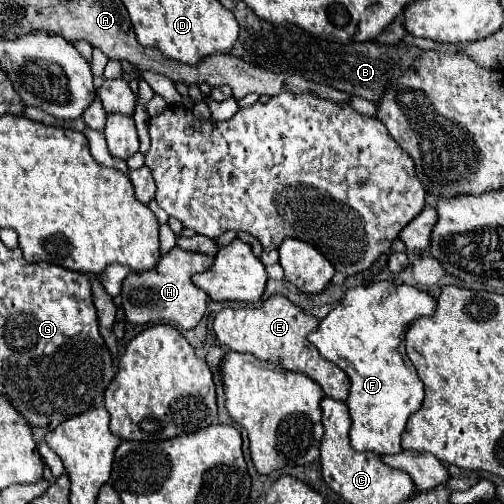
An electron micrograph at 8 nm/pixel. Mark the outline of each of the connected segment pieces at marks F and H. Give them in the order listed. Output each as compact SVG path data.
M378 282L372 286L358 286L350 288L342 302L320 322L318 330L310 332L308 340L318 348L320 356L334 362L350 376L350 396L346 400L352 416L350 428L350 444L358 452L374 452L374 454L398 454L402 452L400 440L406 428L406 422L412 414L416 414L424 400L424 384L416 374L412 362L404 356L402 340L410 324L422 316L432 316L436 310L436 300L406 284L392 284L392 282Z
M174 246L168 254L164 254L158 262L156 268L140 272L140 274L128 274L122 284L122 308L126 314L126 320L132 324L176 324L178 328L190 330L194 328L208 306L208 294L200 290L194 282L192 276L198 272L206 272L212 268L214 258L192 252L192 250L182 250Z

